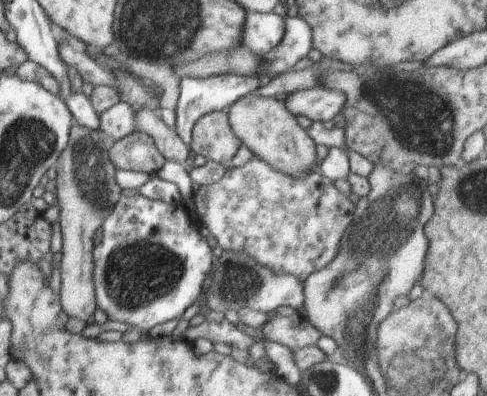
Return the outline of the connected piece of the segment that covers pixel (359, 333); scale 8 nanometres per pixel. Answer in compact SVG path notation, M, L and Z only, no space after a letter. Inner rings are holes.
M376 165L367 178L371 191L368 195L360 197L356 203L354 220L340 241L340 251L336 259L332 259L332 263L328 263L324 269L312 273L303 283L302 312L305 318L320 331L321 335L332 337L349 361L362 361L364 357L376 357L378 360L375 343L378 325L395 310L393 306L395 297L408 295L418 276L423 273L425 255L429 246L424 226L434 214L433 199L428 184L420 177ZM426 190L428 190L428 199L422 203L422 193ZM420 211L428 212L428 215L419 215L421 219L416 220Z

